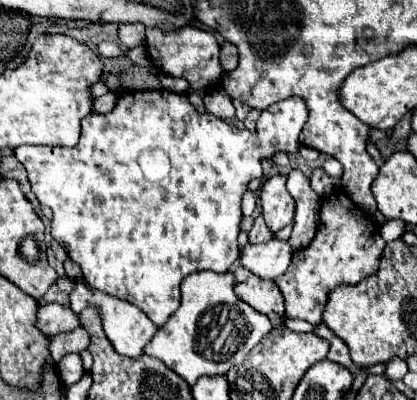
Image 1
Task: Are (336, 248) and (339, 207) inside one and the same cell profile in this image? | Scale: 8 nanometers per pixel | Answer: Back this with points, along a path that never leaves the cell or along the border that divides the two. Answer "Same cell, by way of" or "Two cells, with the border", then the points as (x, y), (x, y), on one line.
Same cell, by way of (345, 228)

